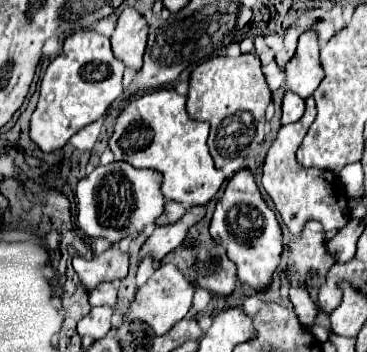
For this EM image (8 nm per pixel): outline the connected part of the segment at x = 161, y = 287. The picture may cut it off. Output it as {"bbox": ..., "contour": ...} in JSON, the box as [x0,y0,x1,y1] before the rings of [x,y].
{"bbox":[127,265,193,335],"contour":[[[161,265],[153,273],[153,277],[141,289],[137,289],[127,319],[149,325],[155,335],[165,335],[177,321],[181,321],[187,315],[191,307],[191,299],[193,299],[193,285],[187,283],[181,271],[175,265]]]}

